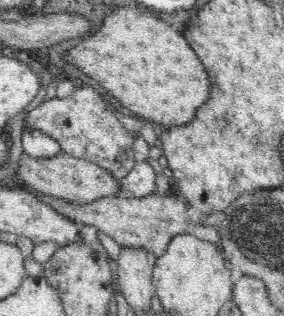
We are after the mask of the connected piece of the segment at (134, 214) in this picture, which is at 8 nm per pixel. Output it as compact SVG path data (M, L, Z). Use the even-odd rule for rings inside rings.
M34 192L34 196L51 206L60 215L80 226L95 226L98 231L110 233L120 246L142 247L156 257L165 253L167 245L175 235L195 235L199 239L210 240L220 249L219 231L215 227L205 227L202 222L193 223L188 218L188 204L175 193L164 197L114 197L95 199L91 203L75 203L63 198Z

